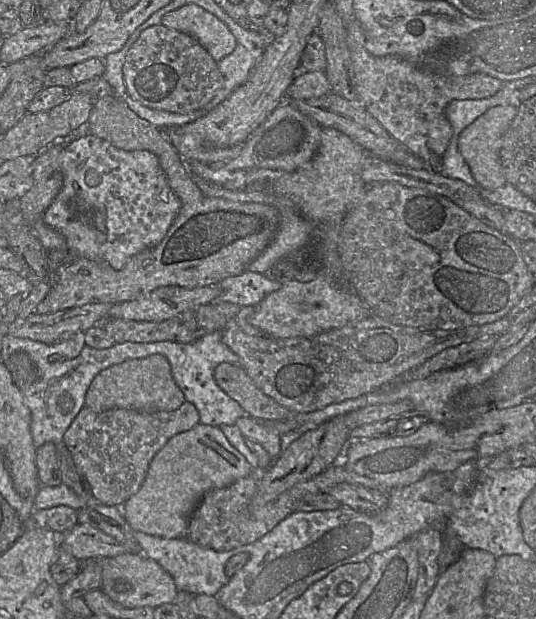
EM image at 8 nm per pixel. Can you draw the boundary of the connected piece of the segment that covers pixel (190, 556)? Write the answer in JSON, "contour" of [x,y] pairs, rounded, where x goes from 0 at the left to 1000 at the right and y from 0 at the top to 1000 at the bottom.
{"contour":[[[239,855],[239,864],[257,877],[263,897],[287,905],[319,929],[332,955],[349,955],[360,961],[399,964],[427,939],[420,924],[424,908],[448,895],[448,884],[407,892],[366,880],[345,869],[312,871],[244,855]]]}

